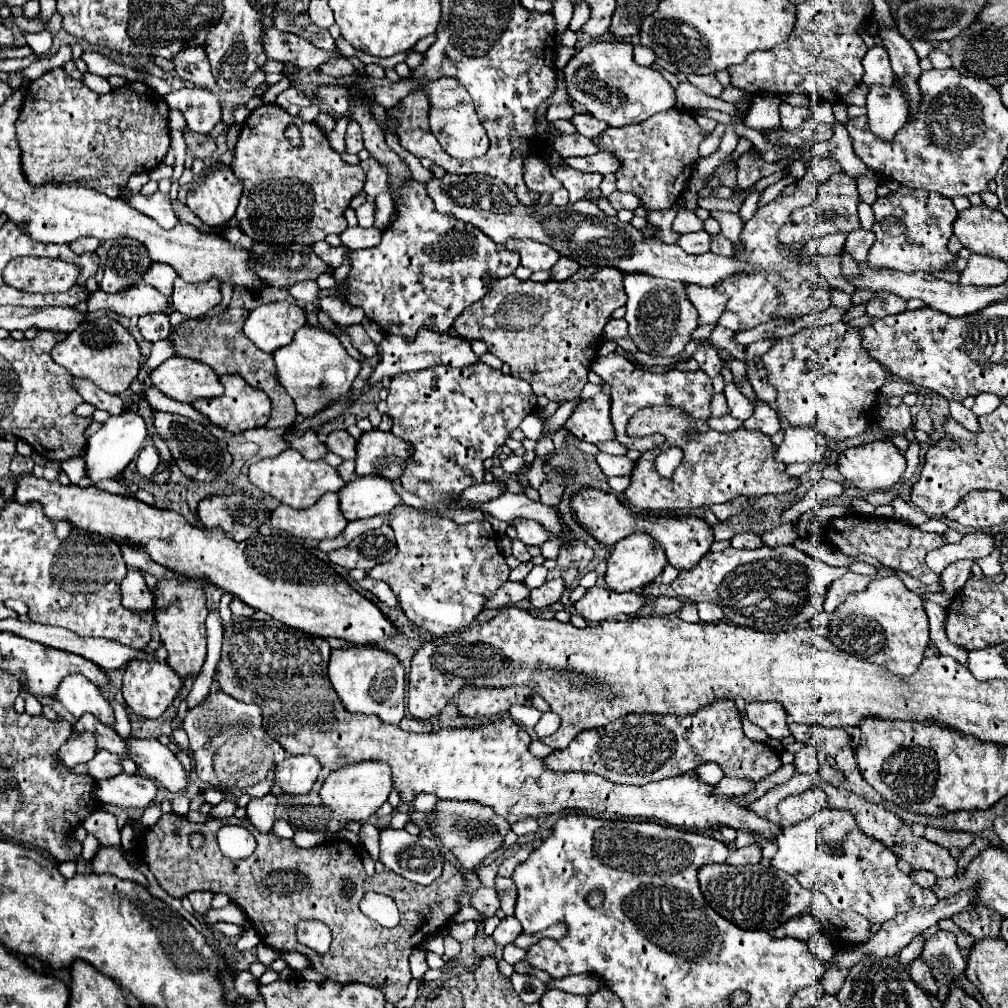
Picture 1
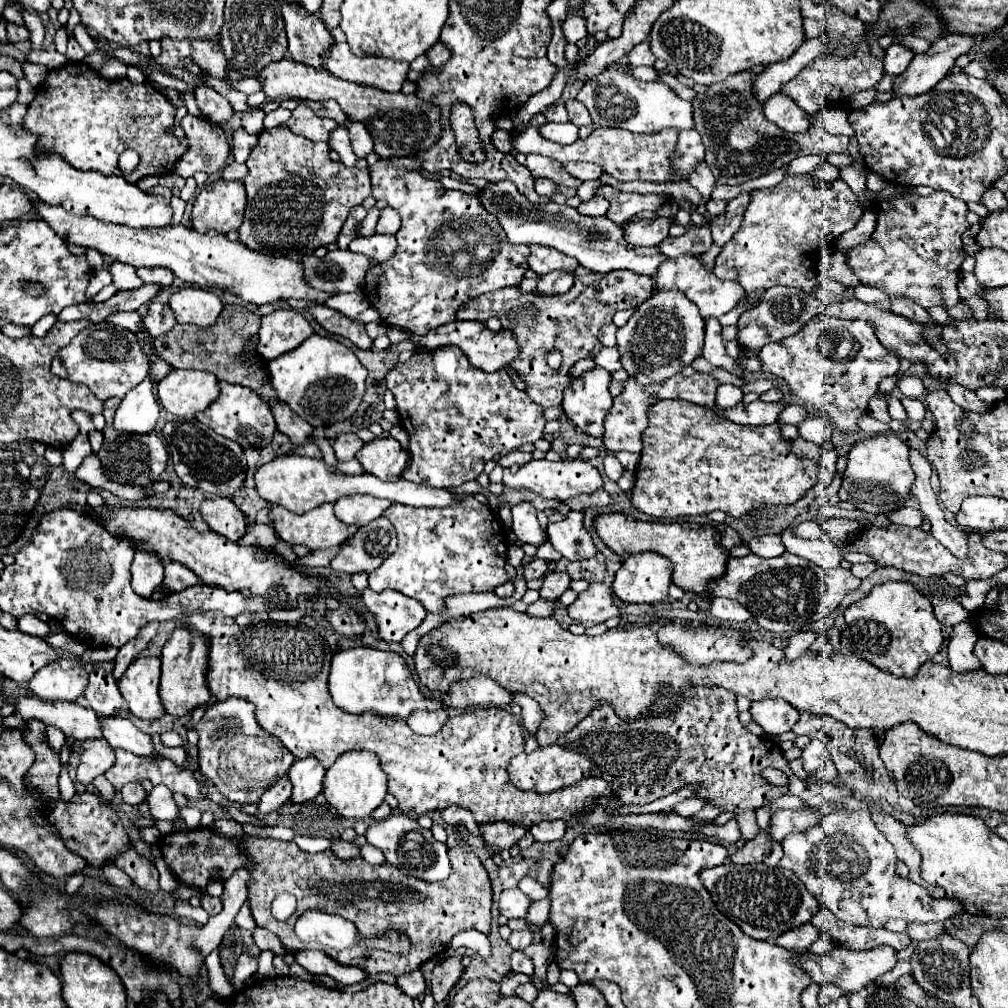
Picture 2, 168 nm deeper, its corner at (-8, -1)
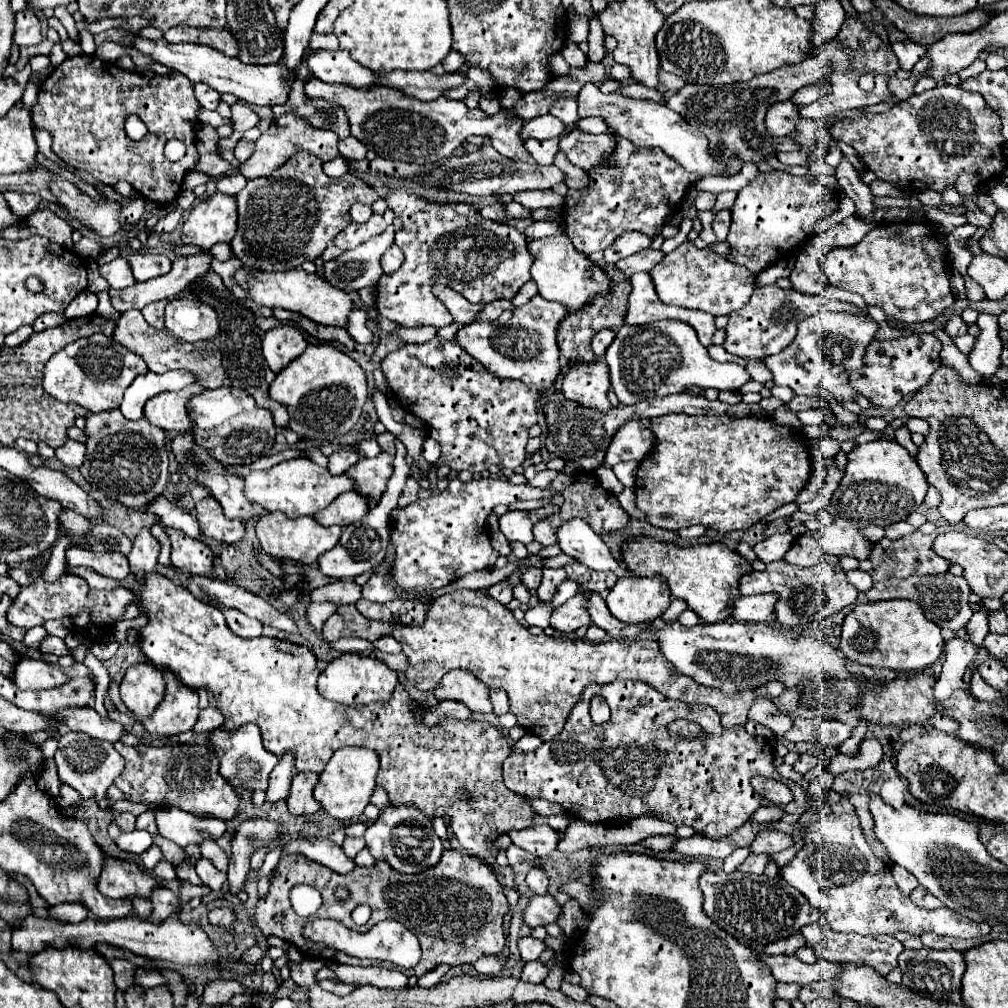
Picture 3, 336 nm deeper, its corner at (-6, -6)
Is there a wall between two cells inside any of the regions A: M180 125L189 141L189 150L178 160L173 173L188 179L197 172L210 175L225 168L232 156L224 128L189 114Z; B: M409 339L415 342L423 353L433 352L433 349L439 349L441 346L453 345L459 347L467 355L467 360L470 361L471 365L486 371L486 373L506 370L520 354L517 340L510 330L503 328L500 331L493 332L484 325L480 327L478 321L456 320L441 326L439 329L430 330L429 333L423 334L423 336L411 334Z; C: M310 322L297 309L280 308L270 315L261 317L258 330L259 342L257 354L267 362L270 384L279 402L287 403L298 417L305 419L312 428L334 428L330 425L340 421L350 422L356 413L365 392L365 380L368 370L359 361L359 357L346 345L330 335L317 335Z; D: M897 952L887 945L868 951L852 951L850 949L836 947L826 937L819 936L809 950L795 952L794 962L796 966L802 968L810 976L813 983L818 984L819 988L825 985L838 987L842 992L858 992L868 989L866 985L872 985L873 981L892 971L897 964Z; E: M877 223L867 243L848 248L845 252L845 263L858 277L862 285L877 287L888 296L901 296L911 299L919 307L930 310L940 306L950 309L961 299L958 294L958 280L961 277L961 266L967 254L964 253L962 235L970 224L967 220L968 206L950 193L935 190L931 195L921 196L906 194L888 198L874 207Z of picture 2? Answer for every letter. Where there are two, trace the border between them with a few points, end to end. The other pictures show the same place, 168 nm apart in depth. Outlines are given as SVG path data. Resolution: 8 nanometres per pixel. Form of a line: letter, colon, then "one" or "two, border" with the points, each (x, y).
A: one
B: one
C: two, border (313, 332), (292, 350), (279, 354), (267, 362)
D: two, border (835, 947), (825, 953), (814, 953), (808, 950)
E: one

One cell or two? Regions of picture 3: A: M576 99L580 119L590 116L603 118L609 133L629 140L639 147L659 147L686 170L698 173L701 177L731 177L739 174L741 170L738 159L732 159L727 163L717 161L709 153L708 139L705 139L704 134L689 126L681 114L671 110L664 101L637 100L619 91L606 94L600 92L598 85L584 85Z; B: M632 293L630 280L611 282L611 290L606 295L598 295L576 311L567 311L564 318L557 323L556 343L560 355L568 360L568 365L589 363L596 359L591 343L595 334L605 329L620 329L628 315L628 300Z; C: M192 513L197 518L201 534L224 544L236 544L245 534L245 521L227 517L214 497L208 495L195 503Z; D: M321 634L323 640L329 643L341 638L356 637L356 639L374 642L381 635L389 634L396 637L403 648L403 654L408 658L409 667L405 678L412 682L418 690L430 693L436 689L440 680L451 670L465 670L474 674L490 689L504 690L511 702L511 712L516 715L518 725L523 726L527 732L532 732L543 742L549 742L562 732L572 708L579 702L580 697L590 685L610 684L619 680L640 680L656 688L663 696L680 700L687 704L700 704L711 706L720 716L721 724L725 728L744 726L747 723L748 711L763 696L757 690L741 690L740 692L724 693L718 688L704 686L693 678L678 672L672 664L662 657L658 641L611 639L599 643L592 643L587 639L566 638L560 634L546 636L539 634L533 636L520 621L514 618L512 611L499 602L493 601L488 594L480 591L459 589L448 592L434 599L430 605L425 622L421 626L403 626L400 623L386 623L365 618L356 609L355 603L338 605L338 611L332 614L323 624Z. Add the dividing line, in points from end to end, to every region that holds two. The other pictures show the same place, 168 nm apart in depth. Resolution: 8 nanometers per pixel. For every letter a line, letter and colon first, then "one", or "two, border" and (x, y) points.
A: one
B: one
C: one
D: one

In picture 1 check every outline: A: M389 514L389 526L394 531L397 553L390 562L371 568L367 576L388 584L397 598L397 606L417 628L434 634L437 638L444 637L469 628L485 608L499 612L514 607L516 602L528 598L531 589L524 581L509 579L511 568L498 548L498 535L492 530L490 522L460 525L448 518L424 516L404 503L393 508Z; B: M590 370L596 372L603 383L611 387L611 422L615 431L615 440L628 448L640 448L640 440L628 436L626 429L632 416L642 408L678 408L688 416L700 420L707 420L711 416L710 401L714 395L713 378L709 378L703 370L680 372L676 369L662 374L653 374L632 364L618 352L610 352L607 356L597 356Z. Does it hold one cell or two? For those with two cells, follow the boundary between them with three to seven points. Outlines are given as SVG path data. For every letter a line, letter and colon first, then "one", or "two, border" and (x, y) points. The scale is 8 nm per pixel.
A: two, border (509, 579), (485, 602), (485, 607)
B: one

